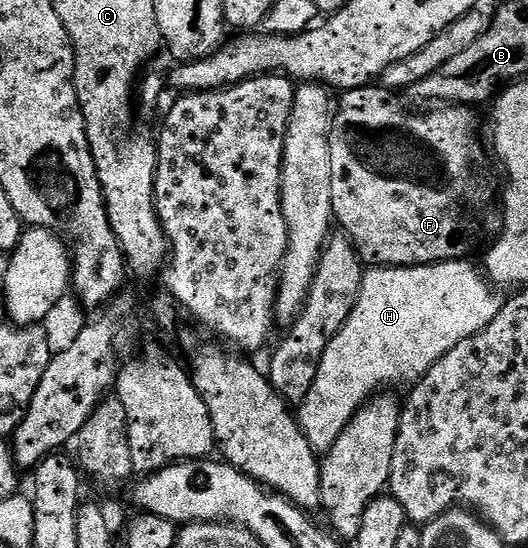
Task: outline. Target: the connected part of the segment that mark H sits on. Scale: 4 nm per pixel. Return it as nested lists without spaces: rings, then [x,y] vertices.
[[[461,259],[458,261],[439,261],[433,265],[394,267],[393,269],[372,267],[365,272],[362,279],[362,291],[358,295],[358,303],[354,303],[354,311],[350,311],[350,319],[346,319],[342,331],[338,331],[338,335],[334,335],[334,339],[330,339],[330,347],[326,347],[326,355],[322,355],[322,363],[318,367],[318,376],[314,379],[314,387],[310,387],[310,395],[306,395],[306,399],[299,402],[298,405],[300,430],[304,432],[310,447],[316,450],[317,454],[323,455],[327,453],[330,447],[334,447],[334,443],[338,439],[338,435],[342,435],[346,423],[352,421],[352,416],[364,406],[369,397],[379,394],[383,390],[380,389],[383,385],[406,384],[405,386],[407,386],[409,383],[420,381],[428,374],[430,367],[434,367],[434,363],[438,363],[438,359],[442,359],[447,353],[454,351],[454,347],[458,347],[458,343],[462,343],[462,339],[470,339],[474,335],[478,335],[486,327],[490,327],[490,323],[494,323],[494,315],[498,315],[498,311],[504,306],[505,298],[496,294],[499,292],[493,288],[487,276],[477,266],[476,270],[470,262],[471,260]]]

